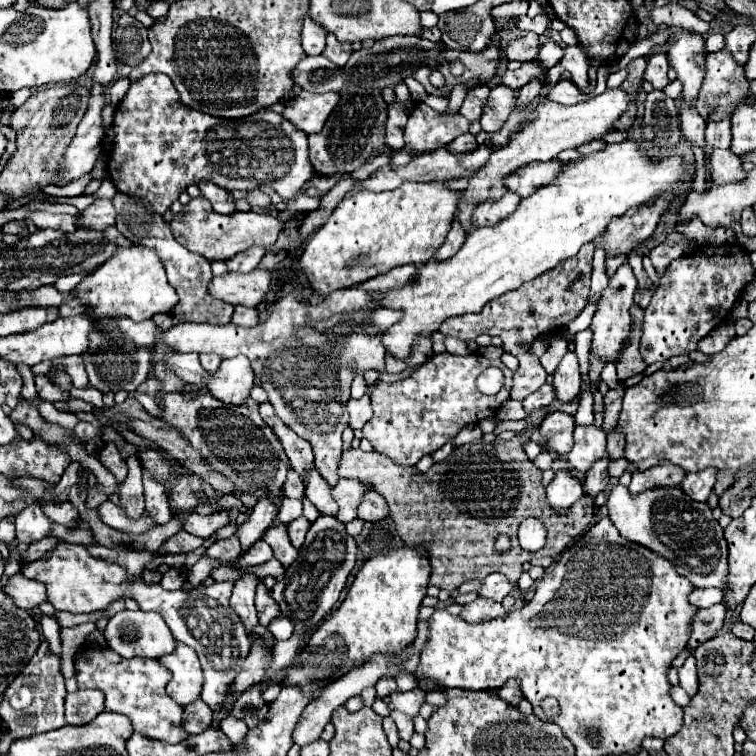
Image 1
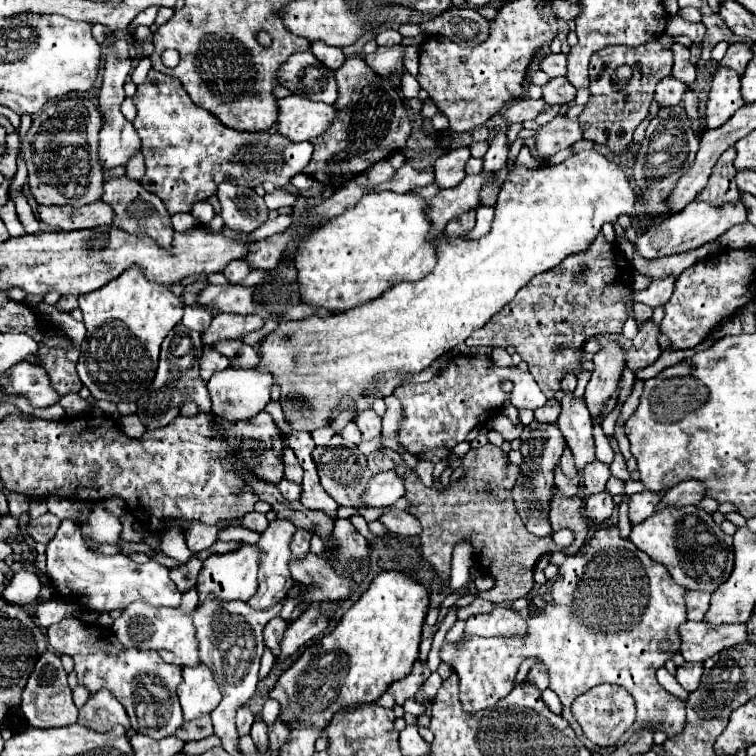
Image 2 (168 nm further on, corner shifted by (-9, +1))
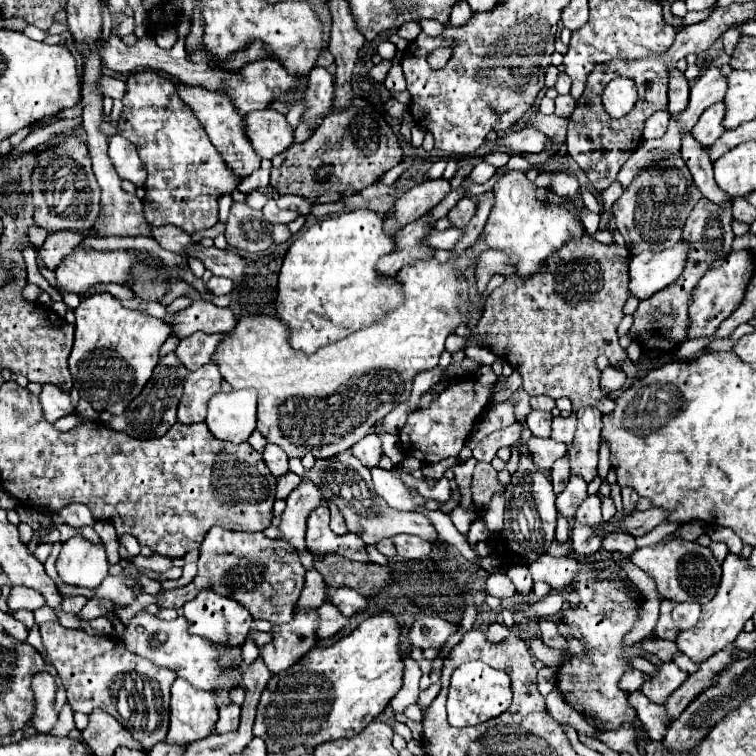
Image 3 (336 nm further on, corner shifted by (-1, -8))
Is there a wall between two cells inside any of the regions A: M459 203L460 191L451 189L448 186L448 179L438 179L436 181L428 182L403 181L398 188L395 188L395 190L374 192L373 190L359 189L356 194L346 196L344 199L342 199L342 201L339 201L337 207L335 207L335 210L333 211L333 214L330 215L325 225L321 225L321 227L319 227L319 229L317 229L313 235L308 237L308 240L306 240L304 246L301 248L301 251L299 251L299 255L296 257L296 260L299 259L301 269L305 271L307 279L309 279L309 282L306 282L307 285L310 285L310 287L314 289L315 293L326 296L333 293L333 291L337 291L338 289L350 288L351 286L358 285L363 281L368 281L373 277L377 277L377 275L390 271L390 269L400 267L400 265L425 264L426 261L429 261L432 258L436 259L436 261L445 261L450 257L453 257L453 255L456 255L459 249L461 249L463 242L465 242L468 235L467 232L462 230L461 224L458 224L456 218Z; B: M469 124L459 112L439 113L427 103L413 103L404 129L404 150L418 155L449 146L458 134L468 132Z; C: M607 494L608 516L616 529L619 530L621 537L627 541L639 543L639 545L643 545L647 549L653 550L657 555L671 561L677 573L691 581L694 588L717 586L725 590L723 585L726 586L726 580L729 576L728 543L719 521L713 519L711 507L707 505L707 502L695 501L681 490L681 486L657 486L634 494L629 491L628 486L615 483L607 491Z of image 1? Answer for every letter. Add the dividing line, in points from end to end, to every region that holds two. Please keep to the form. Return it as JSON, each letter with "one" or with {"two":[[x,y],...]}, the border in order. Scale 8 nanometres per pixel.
{"A":{"two":[[455,217],[446,232],[444,240],[436,248],[432,257]]},"B":"one","C":"one"}

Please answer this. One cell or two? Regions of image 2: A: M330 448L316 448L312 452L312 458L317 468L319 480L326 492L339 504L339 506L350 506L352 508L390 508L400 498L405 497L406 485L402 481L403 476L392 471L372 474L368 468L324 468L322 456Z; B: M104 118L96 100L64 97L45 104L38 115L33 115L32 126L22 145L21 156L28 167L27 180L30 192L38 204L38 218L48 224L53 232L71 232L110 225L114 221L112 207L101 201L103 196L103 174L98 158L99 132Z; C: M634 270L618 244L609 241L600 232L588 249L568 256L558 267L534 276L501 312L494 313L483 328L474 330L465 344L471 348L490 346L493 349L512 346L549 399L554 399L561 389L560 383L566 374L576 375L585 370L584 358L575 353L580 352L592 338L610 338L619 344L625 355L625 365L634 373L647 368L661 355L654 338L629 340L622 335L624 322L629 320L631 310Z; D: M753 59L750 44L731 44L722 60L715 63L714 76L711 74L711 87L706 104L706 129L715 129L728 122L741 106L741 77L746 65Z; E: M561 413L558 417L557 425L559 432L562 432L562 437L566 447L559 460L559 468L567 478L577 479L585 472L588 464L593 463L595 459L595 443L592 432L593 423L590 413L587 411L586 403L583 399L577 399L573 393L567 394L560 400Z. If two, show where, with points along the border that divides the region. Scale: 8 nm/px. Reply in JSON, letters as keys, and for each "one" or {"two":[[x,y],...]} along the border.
{"A":{"two":[[373,474],[369,479],[368,486],[360,497],[361,502],[365,506]]},"B":{"two":[[100,200],[98,199],[95,202],[80,207],[38,206]]},"C":"one","D":{"two":[[716,69],[719,67],[729,67],[740,77]]},"E":{"two":[[566,444],[573,458],[573,468],[580,475]]}}

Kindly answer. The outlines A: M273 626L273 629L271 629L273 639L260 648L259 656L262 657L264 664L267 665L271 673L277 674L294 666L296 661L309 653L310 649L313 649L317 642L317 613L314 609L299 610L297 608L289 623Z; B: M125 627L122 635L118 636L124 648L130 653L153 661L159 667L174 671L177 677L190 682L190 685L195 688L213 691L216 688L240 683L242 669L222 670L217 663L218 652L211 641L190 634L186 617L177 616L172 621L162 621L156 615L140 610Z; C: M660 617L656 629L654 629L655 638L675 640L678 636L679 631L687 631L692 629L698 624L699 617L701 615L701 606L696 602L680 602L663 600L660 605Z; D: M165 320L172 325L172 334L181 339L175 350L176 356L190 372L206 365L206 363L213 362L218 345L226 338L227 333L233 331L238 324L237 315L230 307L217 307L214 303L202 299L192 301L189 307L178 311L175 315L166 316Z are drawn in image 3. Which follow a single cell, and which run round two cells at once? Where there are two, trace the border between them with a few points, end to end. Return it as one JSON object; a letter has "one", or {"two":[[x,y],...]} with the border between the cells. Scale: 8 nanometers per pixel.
{"A":"one","B":"one","C":{"two":[[675,603],[671,609],[670,616],[678,631]]},"D":{"two":[[226,334],[224,332],[198,330],[181,340]]}}

